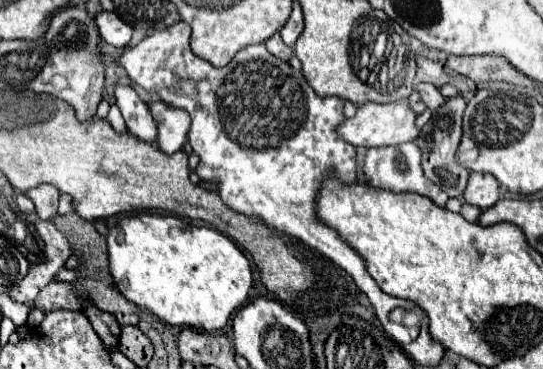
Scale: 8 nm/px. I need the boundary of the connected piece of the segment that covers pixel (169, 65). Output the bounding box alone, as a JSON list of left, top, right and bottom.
[114,21,392,325]

